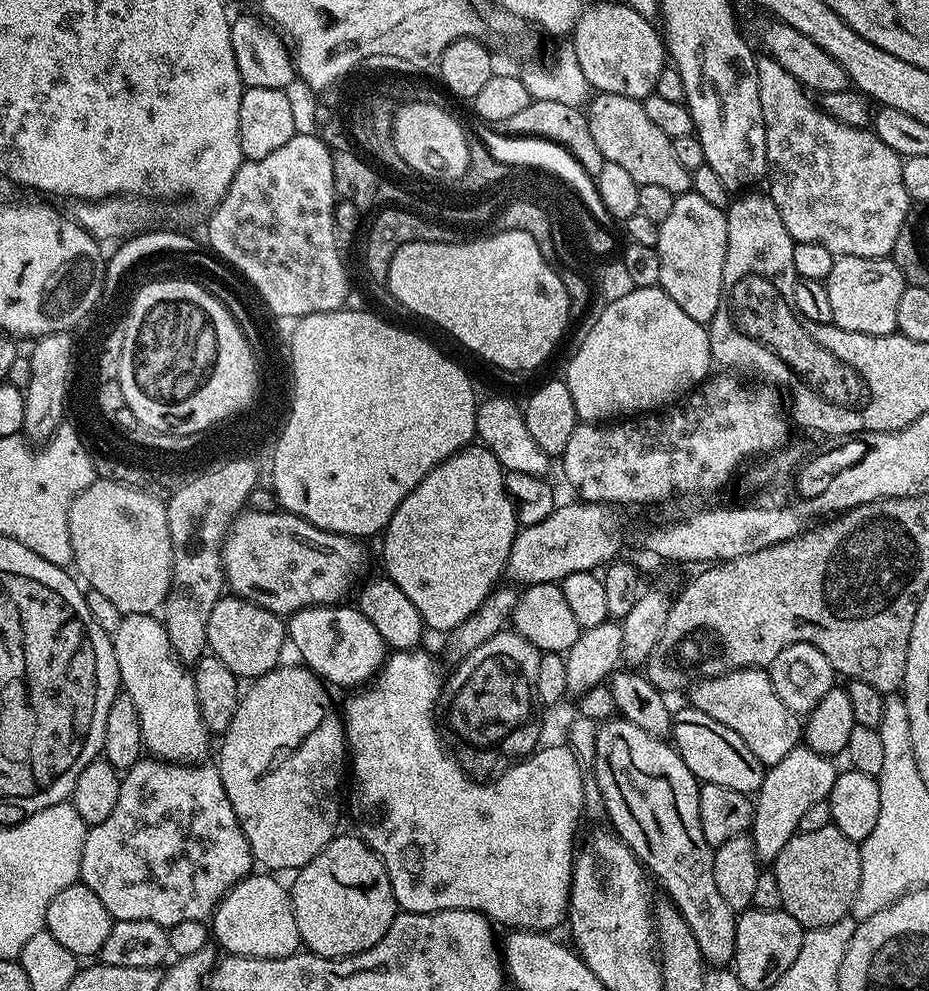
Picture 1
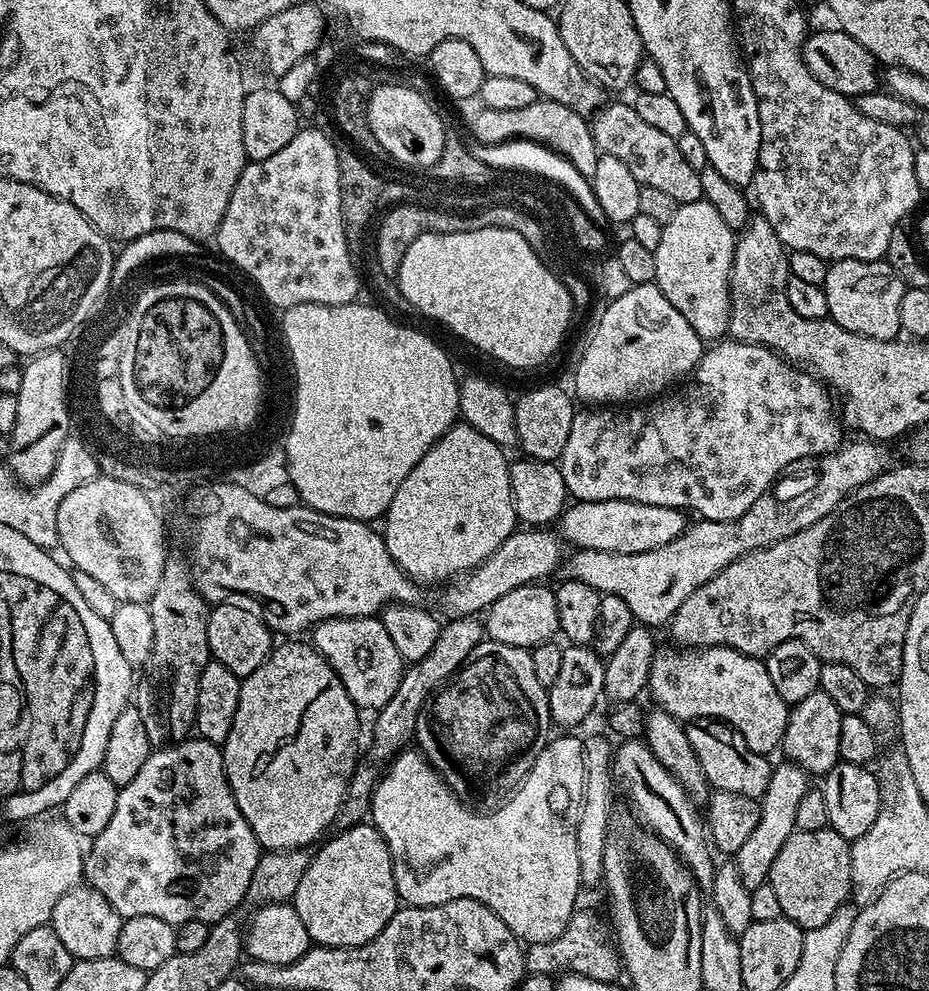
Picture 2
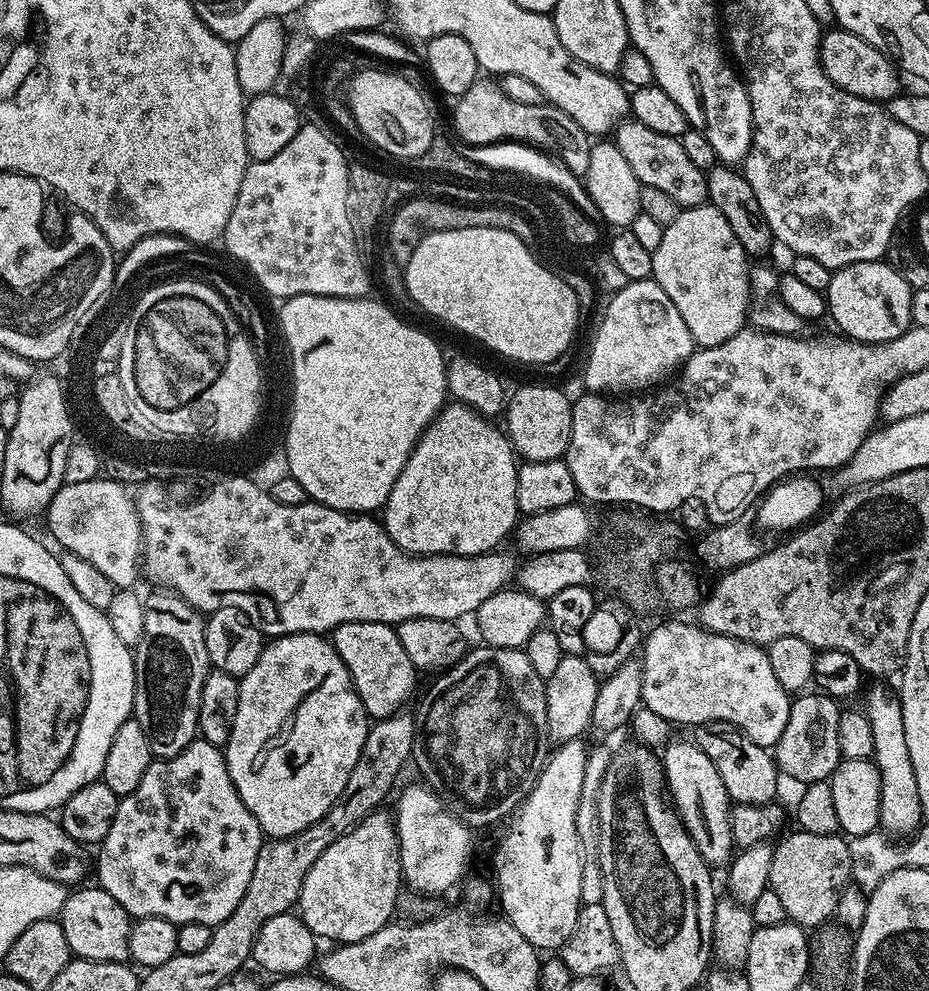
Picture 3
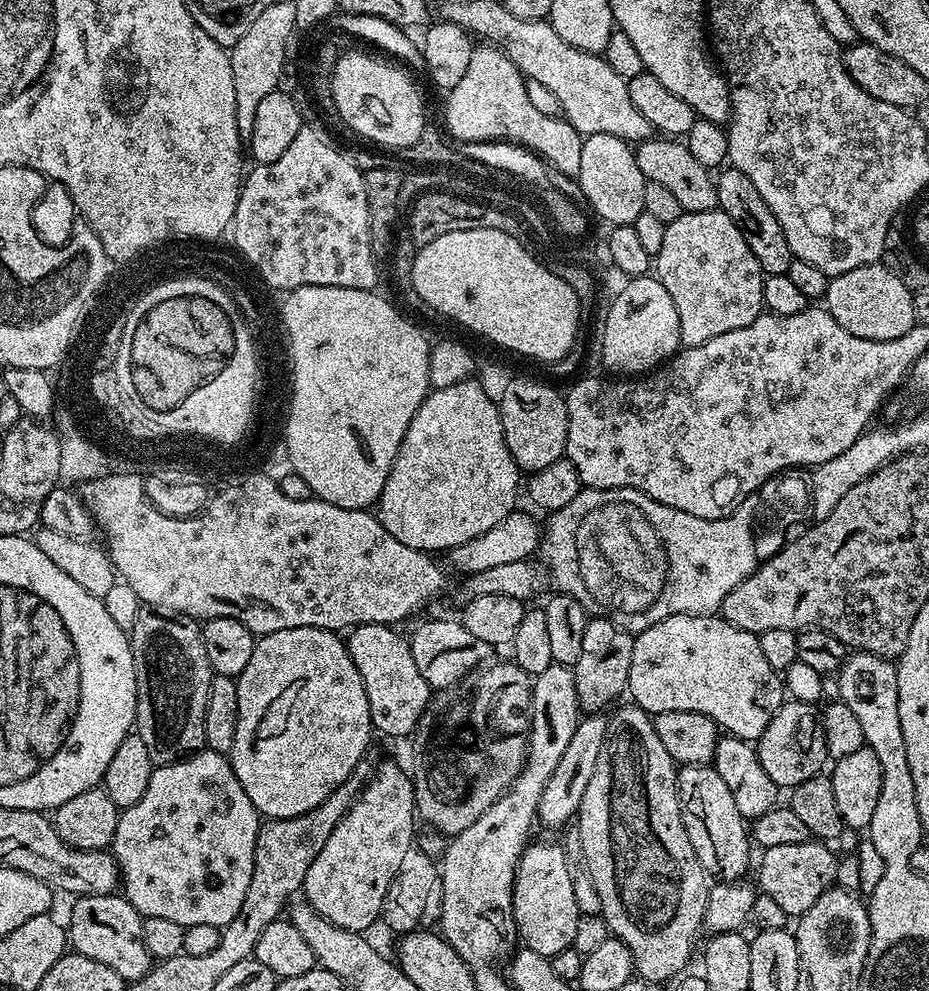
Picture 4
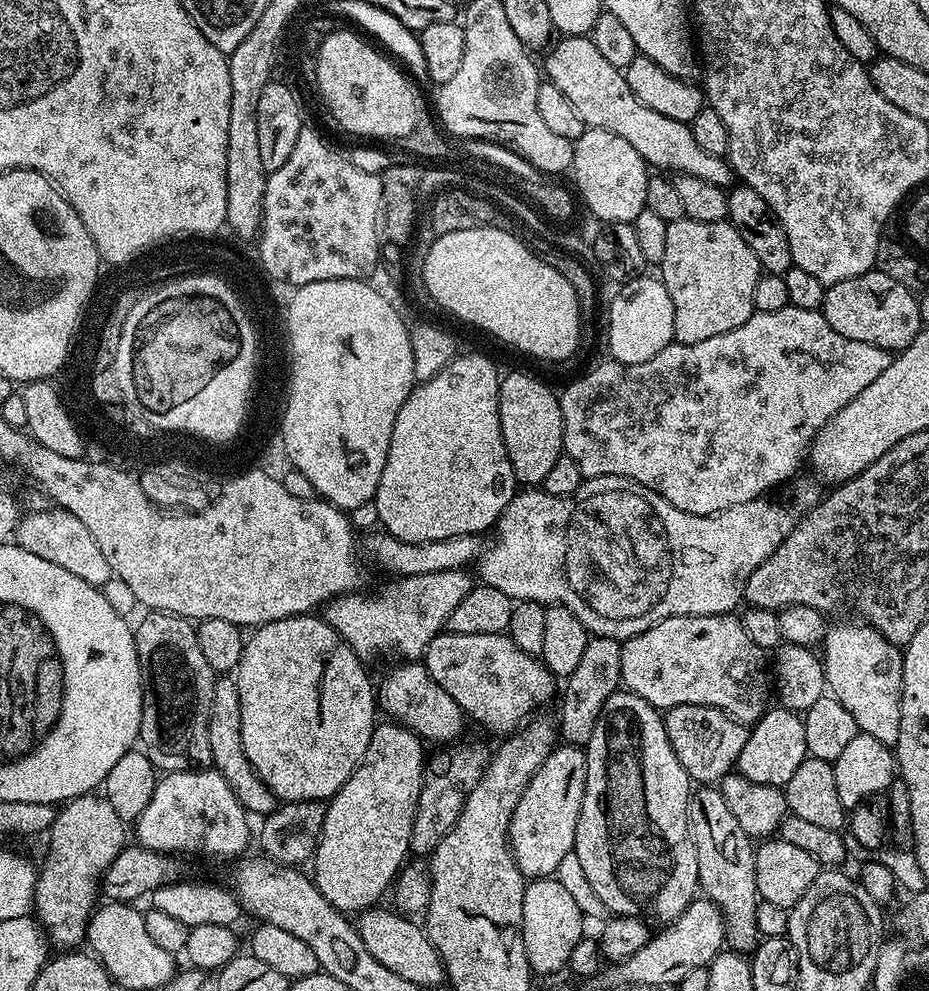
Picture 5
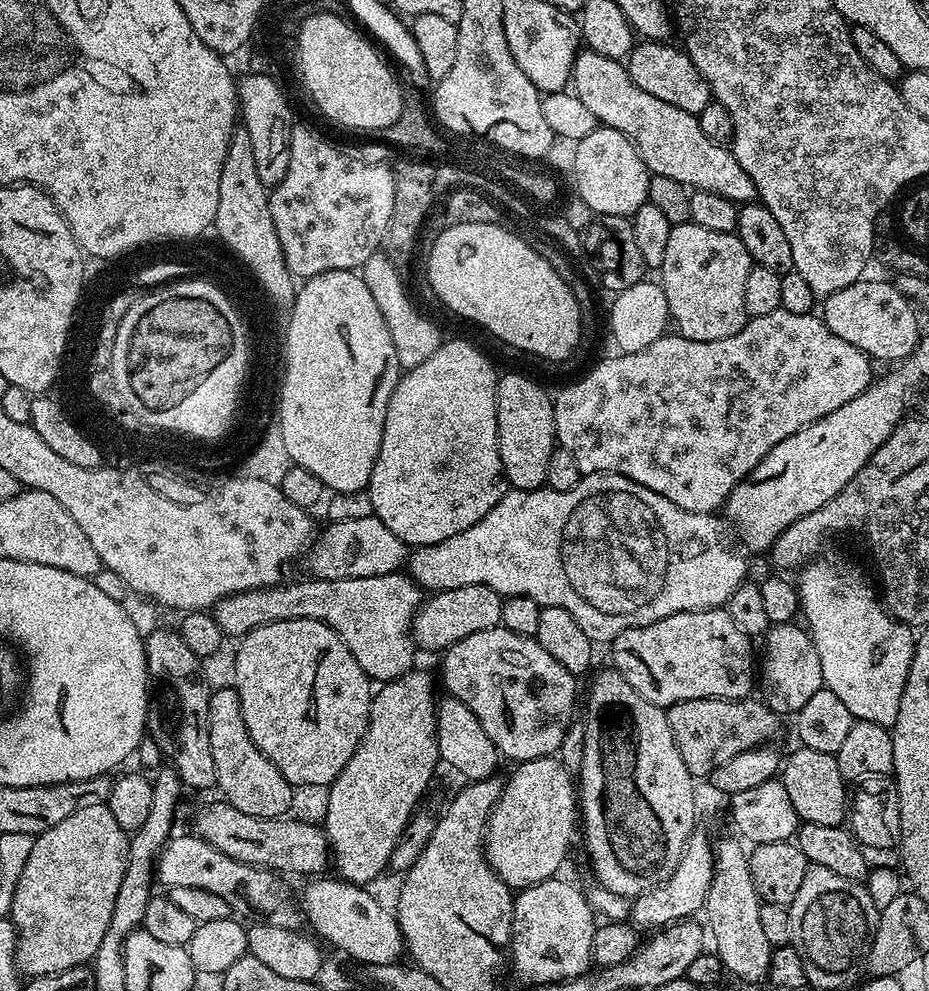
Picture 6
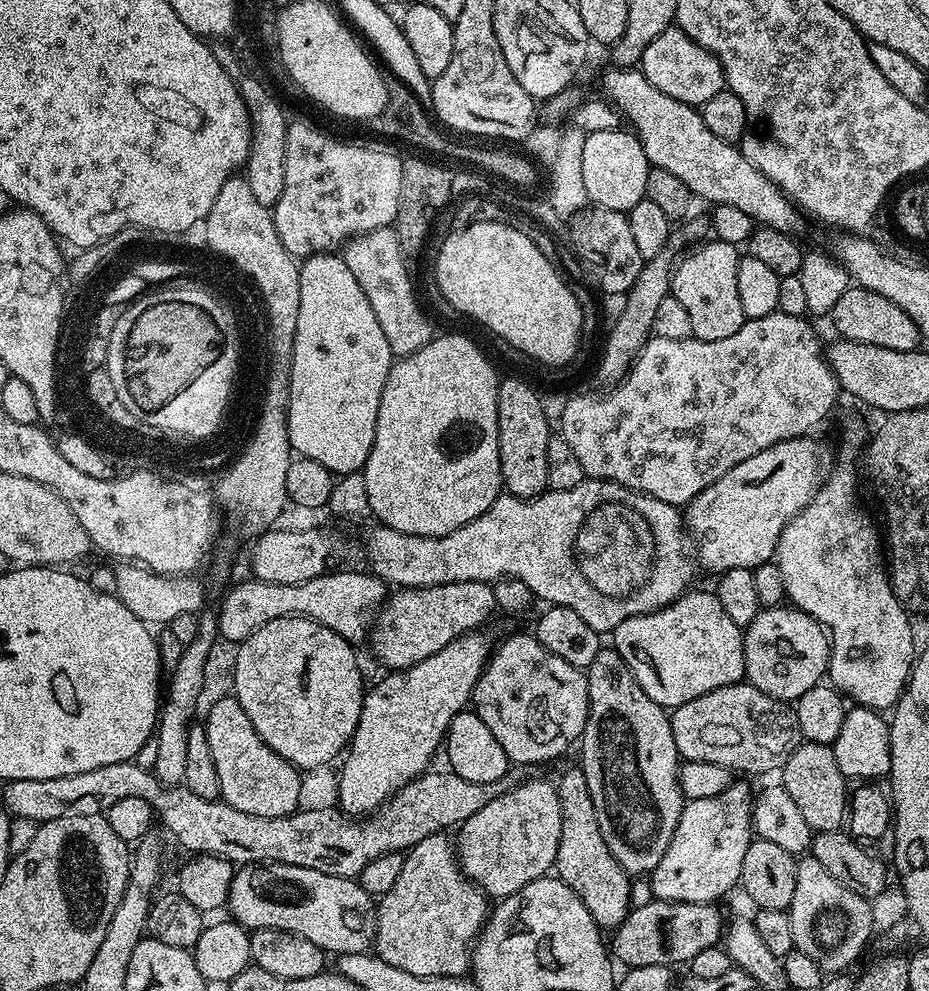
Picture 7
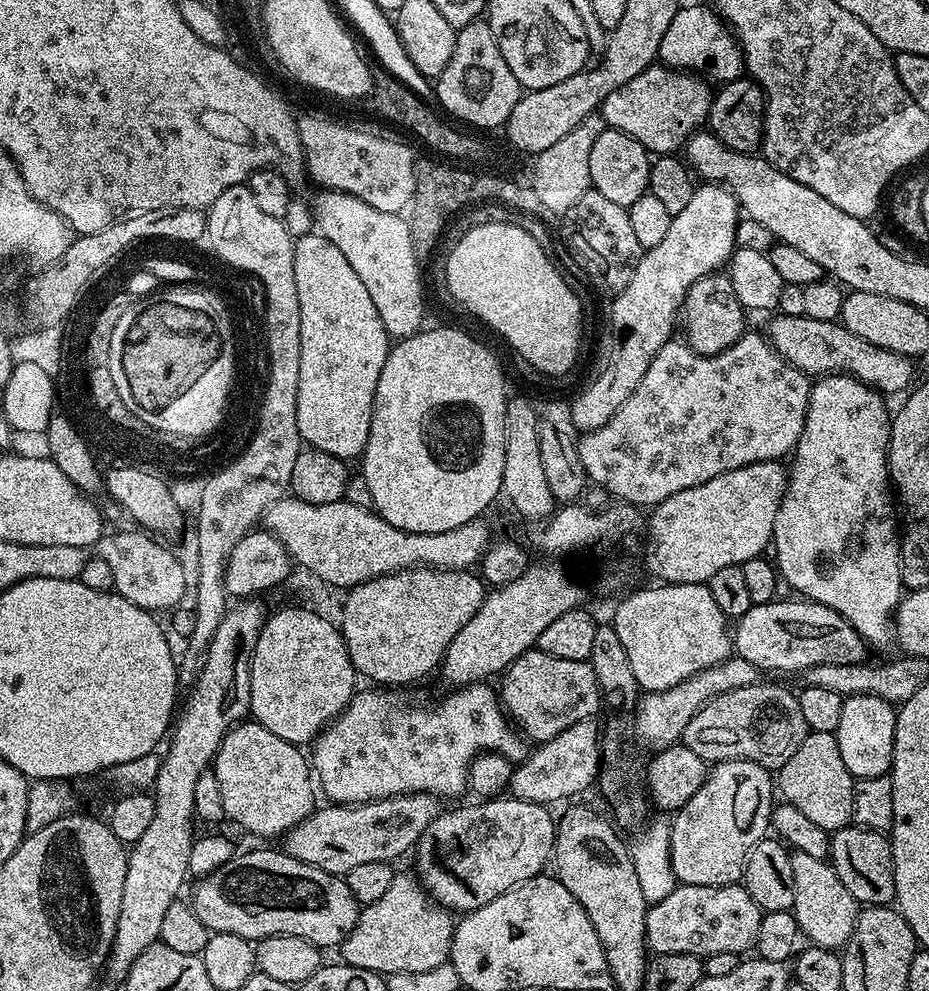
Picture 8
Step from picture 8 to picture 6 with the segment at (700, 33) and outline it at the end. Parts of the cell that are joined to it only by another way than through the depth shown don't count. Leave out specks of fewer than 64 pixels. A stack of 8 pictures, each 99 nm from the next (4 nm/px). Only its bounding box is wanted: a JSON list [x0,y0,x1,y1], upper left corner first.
[626,39,713,114]

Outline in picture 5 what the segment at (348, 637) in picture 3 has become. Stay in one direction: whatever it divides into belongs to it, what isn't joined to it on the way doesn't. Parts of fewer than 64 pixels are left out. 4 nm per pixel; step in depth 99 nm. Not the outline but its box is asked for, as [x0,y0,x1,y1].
[378,662,466,746]

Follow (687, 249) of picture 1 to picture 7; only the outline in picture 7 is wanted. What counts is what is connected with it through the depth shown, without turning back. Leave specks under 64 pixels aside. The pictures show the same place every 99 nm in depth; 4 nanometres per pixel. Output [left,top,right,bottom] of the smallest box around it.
[670,238,746,342]

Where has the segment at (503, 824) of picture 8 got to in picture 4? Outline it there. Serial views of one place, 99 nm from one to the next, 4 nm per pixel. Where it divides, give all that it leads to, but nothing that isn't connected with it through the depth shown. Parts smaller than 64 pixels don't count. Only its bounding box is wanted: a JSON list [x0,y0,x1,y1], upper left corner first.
[538,714,608,828]

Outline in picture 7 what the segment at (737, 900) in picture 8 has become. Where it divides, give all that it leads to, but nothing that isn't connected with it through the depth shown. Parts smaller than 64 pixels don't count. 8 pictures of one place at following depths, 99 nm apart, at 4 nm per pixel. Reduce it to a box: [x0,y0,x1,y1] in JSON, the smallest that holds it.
[611,898,726,966]

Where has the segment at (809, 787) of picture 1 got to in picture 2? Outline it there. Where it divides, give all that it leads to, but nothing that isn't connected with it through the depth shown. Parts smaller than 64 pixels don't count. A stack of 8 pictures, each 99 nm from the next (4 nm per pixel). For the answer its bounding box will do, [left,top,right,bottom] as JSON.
[734,763,810,890]

